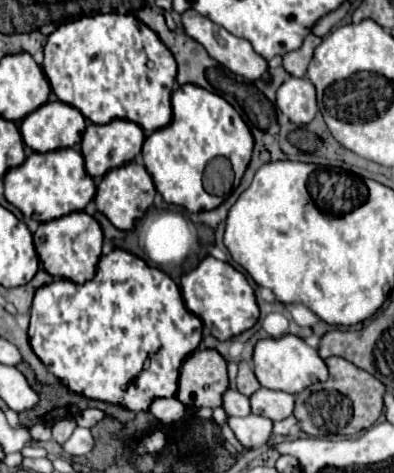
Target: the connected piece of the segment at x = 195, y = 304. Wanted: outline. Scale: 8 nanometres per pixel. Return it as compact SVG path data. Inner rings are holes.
M211 255L181 277L181 291L187 309L195 313L211 331L211 335L219 341L229 341L231 337L251 329L259 319L255 293L253 287L247 283L245 275L231 267L229 263L217 261Z

